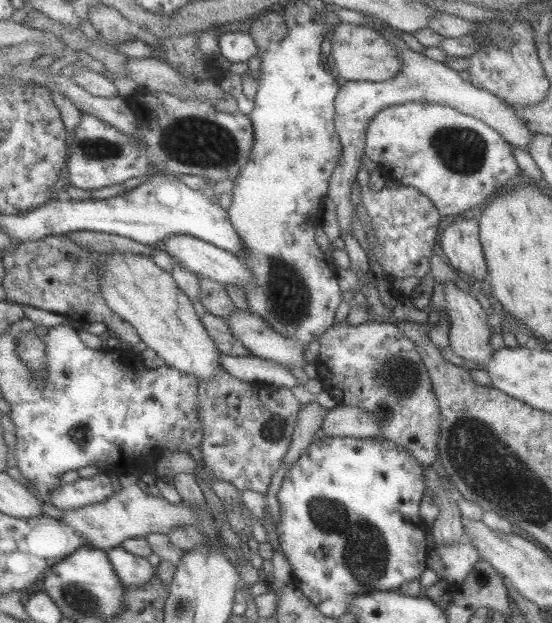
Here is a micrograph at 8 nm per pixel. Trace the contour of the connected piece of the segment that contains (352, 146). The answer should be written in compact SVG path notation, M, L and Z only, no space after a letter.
M373 16L363 17L367 20L367 27L381 33L380 35L391 43L399 57L401 57L401 70L393 78L380 83L370 85L355 81L346 81L345 85L339 86L333 106L335 106L335 117L333 117L333 127L335 133L339 134L339 143L341 144L342 155L338 164L333 168L333 173L329 178L328 192L326 198L335 203L335 214L337 215L340 232L346 230L353 238L351 233L351 212L349 193L351 193L351 183L356 180L357 169L359 169L359 159L363 156L363 147L365 145L365 131L367 123L373 119L373 115L379 113L381 109L399 105L405 102L415 101L419 103L439 103L447 105L459 113L471 115L485 123L485 125L494 129L510 146L529 151L529 141L533 136L533 131L525 127L523 119L517 117L515 109L505 104L499 97L493 95L490 91L479 89L472 83L463 81L459 73L450 69L444 63L433 61L429 57L412 51L403 40L391 34L391 26L377 20Z

